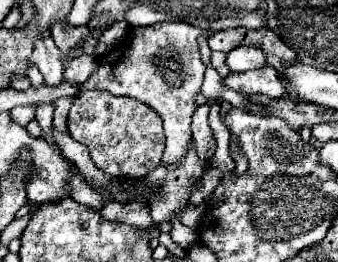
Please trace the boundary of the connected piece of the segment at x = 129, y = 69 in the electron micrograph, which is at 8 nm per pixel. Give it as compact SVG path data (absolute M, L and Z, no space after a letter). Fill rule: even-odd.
M157 22L151 26L135 28L135 36L129 40L127 46L117 48L113 58L103 58L99 68L91 74L91 78L83 84L83 90L107 90L115 96L129 96L135 100L141 100L149 106L153 106L159 116L163 118L163 128L167 136L167 148L163 152L163 166L175 166L183 162L187 150L191 148L191 116L197 108L195 96L201 90L203 74L205 74L205 64L201 62L199 56L199 46L197 38L199 36L213 36L213 30L201 28L201 26L191 26L187 22ZM161 48L173 48L179 56L177 62L183 64L183 70L179 72L183 76L183 86L181 88L167 88L163 82L163 76L159 72L159 60L155 62L155 56Z

